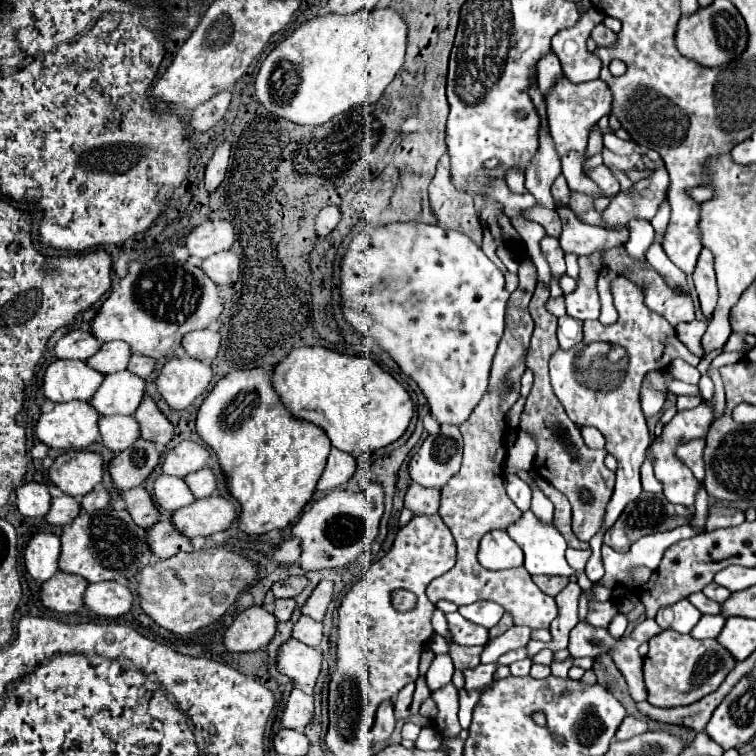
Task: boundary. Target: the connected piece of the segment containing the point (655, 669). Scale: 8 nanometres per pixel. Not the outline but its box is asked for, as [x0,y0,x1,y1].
[643,630,737,708]

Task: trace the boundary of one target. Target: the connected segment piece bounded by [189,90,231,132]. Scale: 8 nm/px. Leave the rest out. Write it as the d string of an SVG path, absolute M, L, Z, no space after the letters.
M223 90L223 92L215 94L211 100L207 100L205 104L201 104L193 112L193 118L189 122L191 130L193 132L205 132L211 126L215 126L223 118L223 114L227 112L229 104L231 104L231 90Z

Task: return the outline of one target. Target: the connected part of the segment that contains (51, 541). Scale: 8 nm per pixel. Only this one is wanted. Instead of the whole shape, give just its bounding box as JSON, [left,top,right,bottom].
[25,532,61,582]

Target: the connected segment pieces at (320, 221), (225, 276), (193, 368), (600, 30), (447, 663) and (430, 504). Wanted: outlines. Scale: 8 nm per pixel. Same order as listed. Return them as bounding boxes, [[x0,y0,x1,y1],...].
[[315,206,341,238],[201,250,241,284],[157,358,211,410],[591,24,615,46],[425,654,455,692],[405,482,439,516]]

